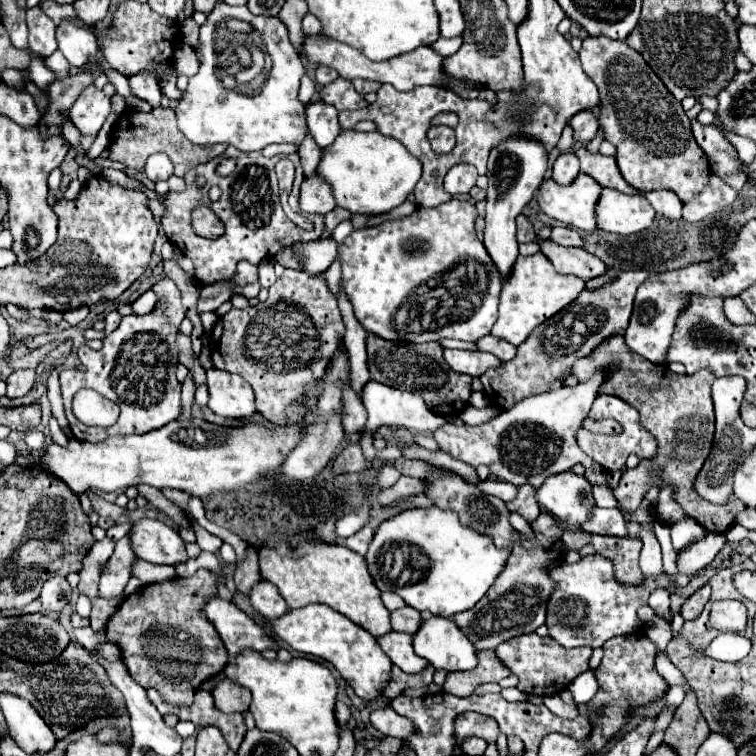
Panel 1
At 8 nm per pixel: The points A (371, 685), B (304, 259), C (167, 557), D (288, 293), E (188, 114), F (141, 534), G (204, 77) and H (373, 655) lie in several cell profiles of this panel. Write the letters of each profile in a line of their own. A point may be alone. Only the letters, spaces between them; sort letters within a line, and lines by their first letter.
A H
B
C F
D
E G

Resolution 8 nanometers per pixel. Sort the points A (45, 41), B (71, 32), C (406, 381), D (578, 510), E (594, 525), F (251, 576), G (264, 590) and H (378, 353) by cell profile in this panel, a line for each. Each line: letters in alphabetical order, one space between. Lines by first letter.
A
B
C H
D
E
F
G

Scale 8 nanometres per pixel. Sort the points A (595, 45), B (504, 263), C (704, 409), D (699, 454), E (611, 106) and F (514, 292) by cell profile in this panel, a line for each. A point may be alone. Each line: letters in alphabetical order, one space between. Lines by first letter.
A E
B
C D
F

